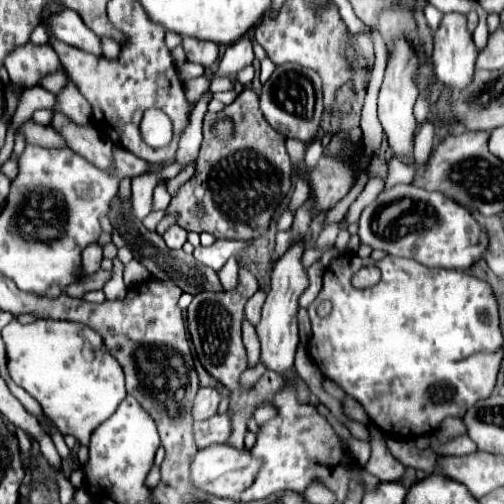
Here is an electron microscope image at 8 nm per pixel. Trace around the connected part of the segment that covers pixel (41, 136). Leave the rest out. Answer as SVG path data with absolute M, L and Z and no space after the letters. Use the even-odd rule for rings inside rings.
M28 121L26 125L22 125L20 131L24 131L24 135L26 135L26 143L34 143L34 145L42 145L42 147L68 147L66 139L52 125L42 127L42 125Z

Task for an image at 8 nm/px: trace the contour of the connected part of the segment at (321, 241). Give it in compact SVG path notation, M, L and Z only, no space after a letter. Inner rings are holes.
M330 225L328 229L324 229L324 231L320 233L320 237L316 239L314 249L324 249L326 245L334 245L336 237L338 237L338 225Z

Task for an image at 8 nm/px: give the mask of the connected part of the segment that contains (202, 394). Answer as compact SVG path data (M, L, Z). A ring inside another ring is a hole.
M202 387L192 403L192 419L194 421L204 421L208 417L212 417L218 409L218 403L220 403L220 395L216 389L210 389L210 387Z

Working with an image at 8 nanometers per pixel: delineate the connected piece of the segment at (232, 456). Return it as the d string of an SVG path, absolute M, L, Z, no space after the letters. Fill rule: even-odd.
M226 443L222 445L210 445L206 449L200 449L190 465L192 471L192 487L200 489L204 493L210 493L220 499L236 499L244 489L248 489L250 483L254 483L254 477L258 473L258 459L252 459L246 449L234 449Z

